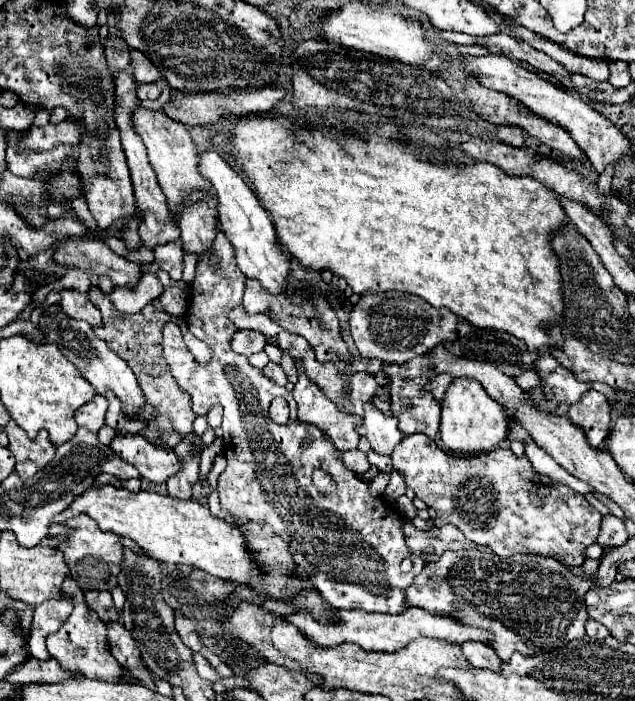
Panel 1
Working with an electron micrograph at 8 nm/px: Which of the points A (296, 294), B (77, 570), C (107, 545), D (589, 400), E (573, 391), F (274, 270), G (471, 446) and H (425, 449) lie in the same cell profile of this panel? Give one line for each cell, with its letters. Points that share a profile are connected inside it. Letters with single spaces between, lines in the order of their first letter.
A
B C
D
E
F
G
H

